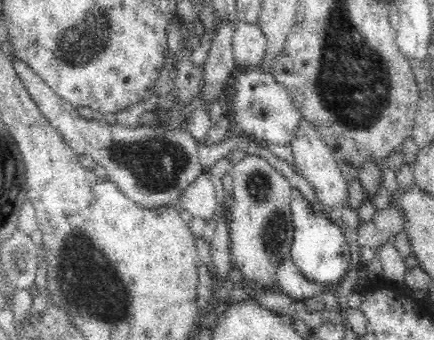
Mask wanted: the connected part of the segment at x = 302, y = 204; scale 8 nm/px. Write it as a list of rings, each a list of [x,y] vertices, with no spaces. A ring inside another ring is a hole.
[[[292,188],[290,198],[294,226],[293,242],[290,248],[292,261],[297,265],[297,270],[301,271],[301,276],[314,286],[321,286],[321,288],[337,286],[348,273],[352,261],[349,242],[343,235],[341,227],[327,219],[324,214],[315,212],[310,202],[297,188]]]

